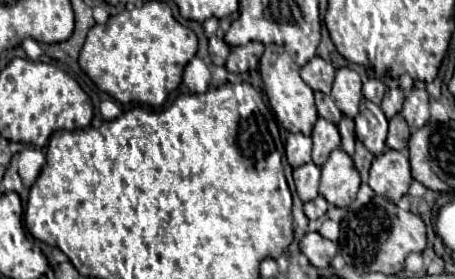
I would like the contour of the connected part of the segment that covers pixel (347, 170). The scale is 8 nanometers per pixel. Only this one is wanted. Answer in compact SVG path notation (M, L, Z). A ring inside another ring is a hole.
M336 149L330 153L328 161L322 165L320 177L320 195L336 207L348 207L358 193L360 175L352 163L352 159Z

